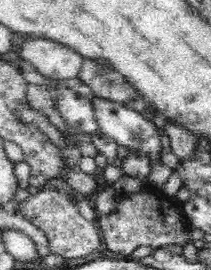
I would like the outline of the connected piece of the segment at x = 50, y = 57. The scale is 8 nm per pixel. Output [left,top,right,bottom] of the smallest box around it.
[19,39,83,81]

